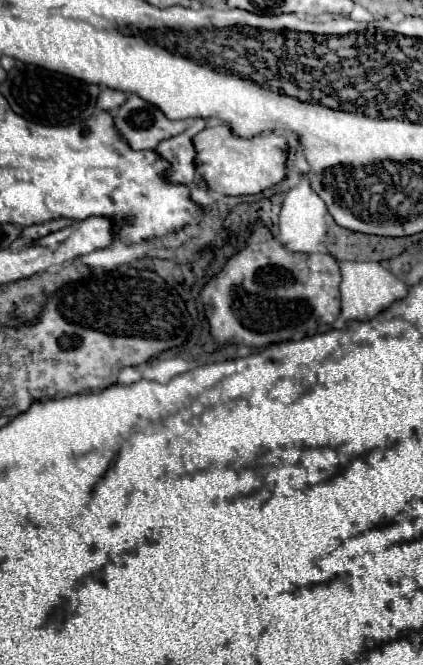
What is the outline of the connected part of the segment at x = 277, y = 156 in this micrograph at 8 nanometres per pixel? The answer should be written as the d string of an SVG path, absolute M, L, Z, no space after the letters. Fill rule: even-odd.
M209 120L207 128L201 130L197 138L193 138L193 144L197 146L195 170L215 192L229 194L229 196L257 194L257 192L263 192L265 188L275 186L285 176L287 146L281 134L267 132L263 136L245 140L245 138L233 136L223 122Z

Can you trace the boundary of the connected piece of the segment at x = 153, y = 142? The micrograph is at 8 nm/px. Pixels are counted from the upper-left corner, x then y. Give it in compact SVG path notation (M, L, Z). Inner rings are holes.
M127 94L123 106L111 112L117 134L133 150L153 150L161 140L181 134L187 128L185 120L169 120L165 114L141 100L137 94Z

